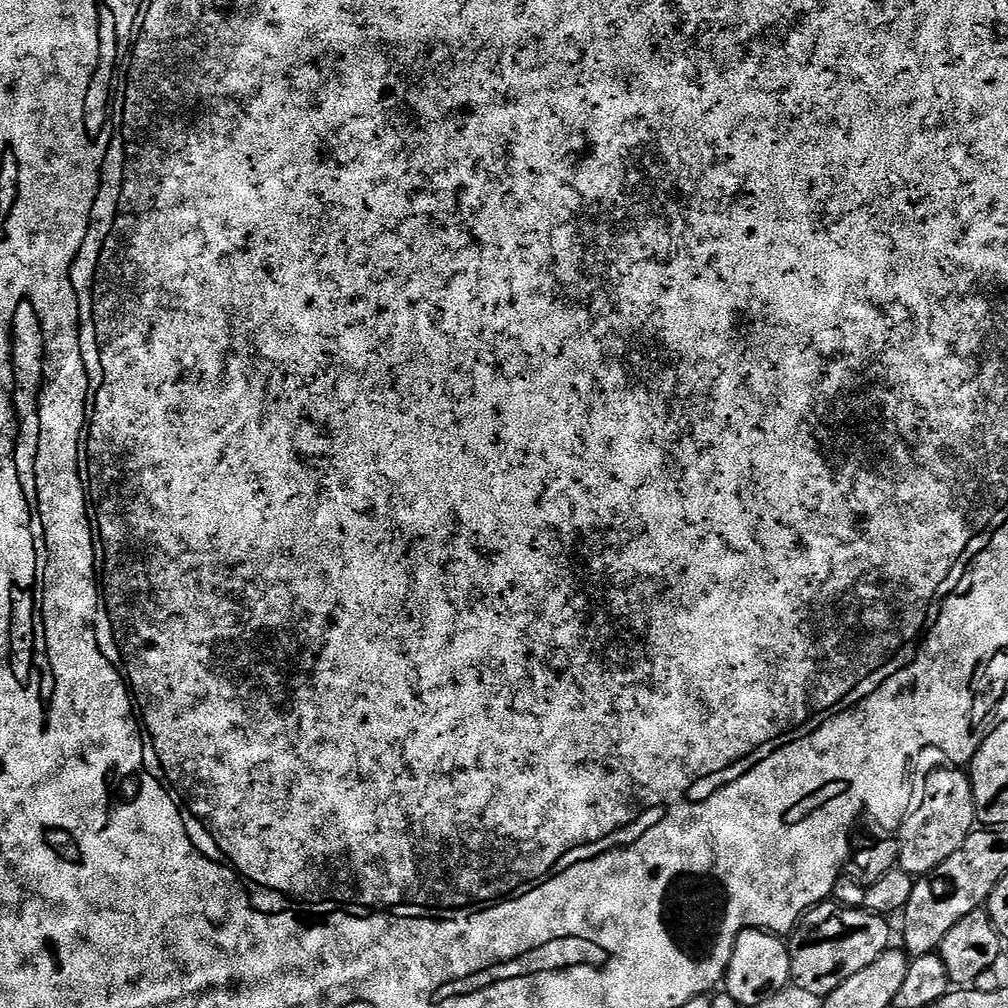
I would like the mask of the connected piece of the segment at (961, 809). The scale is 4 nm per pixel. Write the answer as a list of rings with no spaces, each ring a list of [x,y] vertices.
[[[956,766],[947,767],[936,768],[925,778],[924,797],[918,800],[898,829],[898,866],[914,878],[925,876],[927,872],[942,866],[942,862],[946,862],[946,858],[950,858],[950,854],[954,854],[954,850],[966,842],[978,824],[969,773]]]

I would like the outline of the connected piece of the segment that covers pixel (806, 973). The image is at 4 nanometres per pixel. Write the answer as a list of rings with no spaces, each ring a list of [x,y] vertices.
[[[835,902],[816,904],[805,912],[787,937],[790,954],[791,983],[802,990],[825,997],[842,986],[846,978],[854,978],[858,970],[866,970],[883,952],[889,951],[892,932],[885,917],[867,908],[844,908]]]

